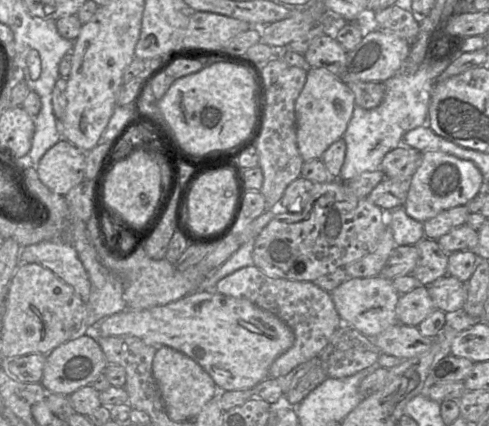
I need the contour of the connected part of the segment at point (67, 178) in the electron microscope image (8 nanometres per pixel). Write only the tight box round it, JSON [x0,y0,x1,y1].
[38,138,86,196]

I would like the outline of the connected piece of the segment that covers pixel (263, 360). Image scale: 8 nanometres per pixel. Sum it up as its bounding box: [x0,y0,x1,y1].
[85,289,294,392]

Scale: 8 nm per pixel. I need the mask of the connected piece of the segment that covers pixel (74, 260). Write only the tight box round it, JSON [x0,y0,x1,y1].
[21,241,91,304]

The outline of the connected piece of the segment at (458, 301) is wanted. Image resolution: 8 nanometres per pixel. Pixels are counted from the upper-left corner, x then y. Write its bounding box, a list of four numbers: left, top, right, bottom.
[427,274,467,313]

